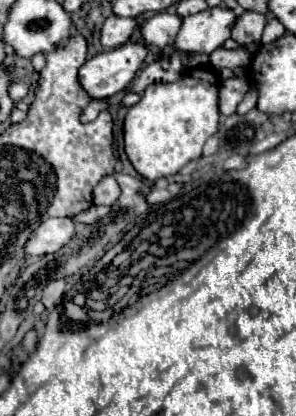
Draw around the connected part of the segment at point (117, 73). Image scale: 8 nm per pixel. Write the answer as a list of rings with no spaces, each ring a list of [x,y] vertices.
[[[142,42],[102,52],[84,62],[78,72],[78,84],[90,98],[108,98],[132,82],[146,54],[148,50]]]

